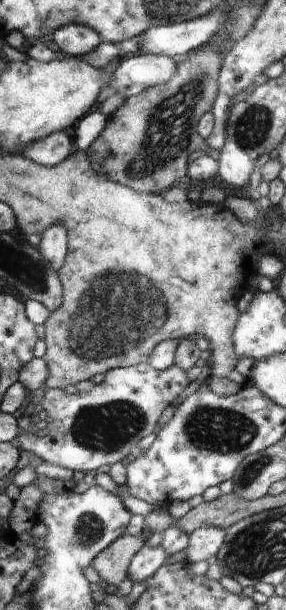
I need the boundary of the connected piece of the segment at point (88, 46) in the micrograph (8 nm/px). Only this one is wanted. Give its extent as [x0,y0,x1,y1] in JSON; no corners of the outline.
[53,24,101,57]

